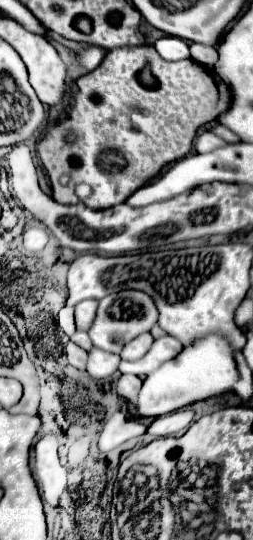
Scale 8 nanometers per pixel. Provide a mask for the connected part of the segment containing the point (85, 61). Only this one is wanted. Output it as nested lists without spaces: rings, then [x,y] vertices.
[[[92,45],[92,47],[74,49],[72,53],[74,53],[76,61],[78,61],[86,71],[94,71],[94,69],[104,61],[104,57],[106,57],[108,51],[106,51],[104,47],[96,47],[96,45]]]

